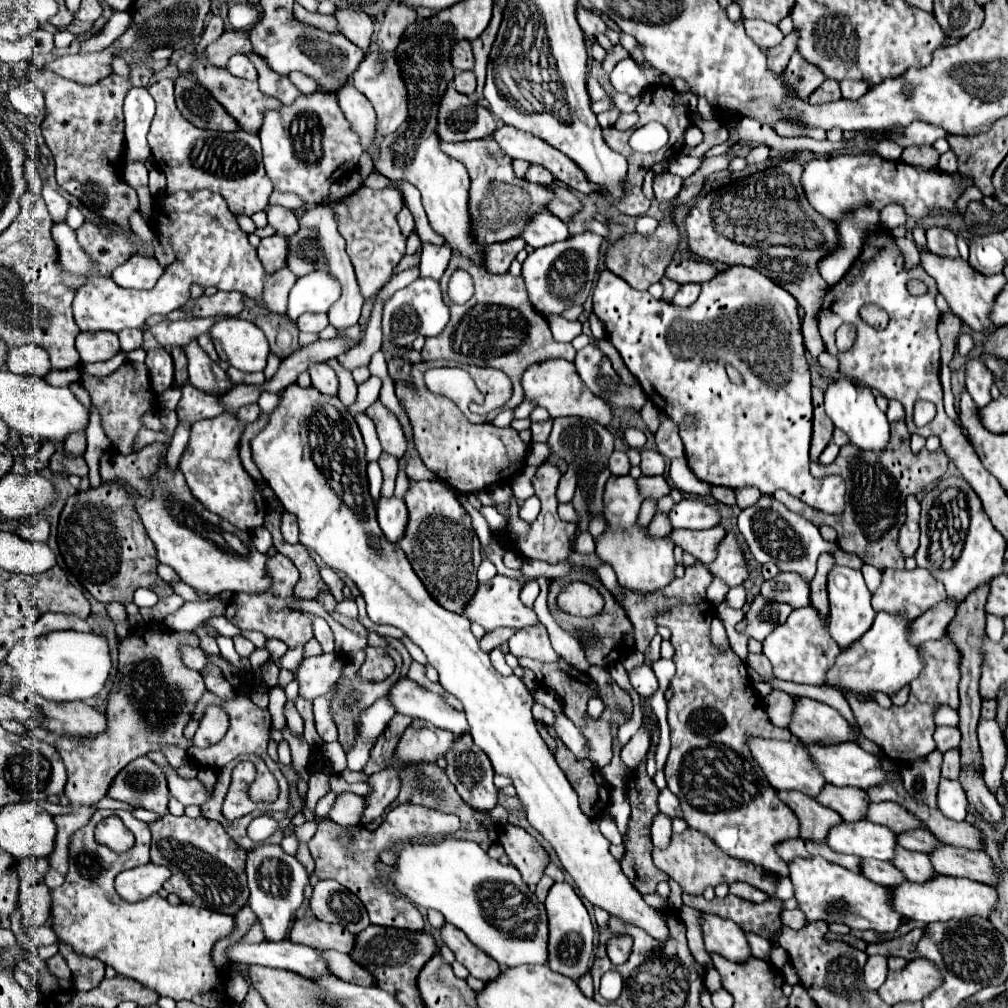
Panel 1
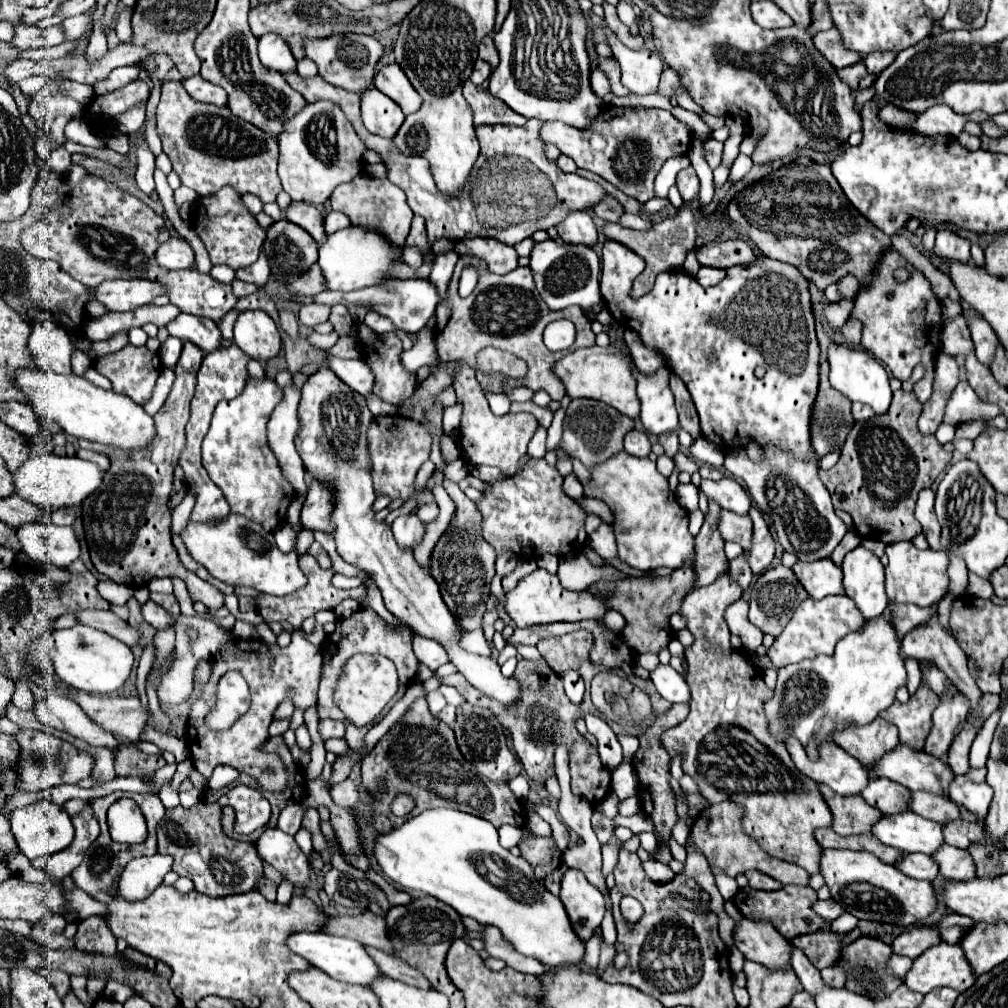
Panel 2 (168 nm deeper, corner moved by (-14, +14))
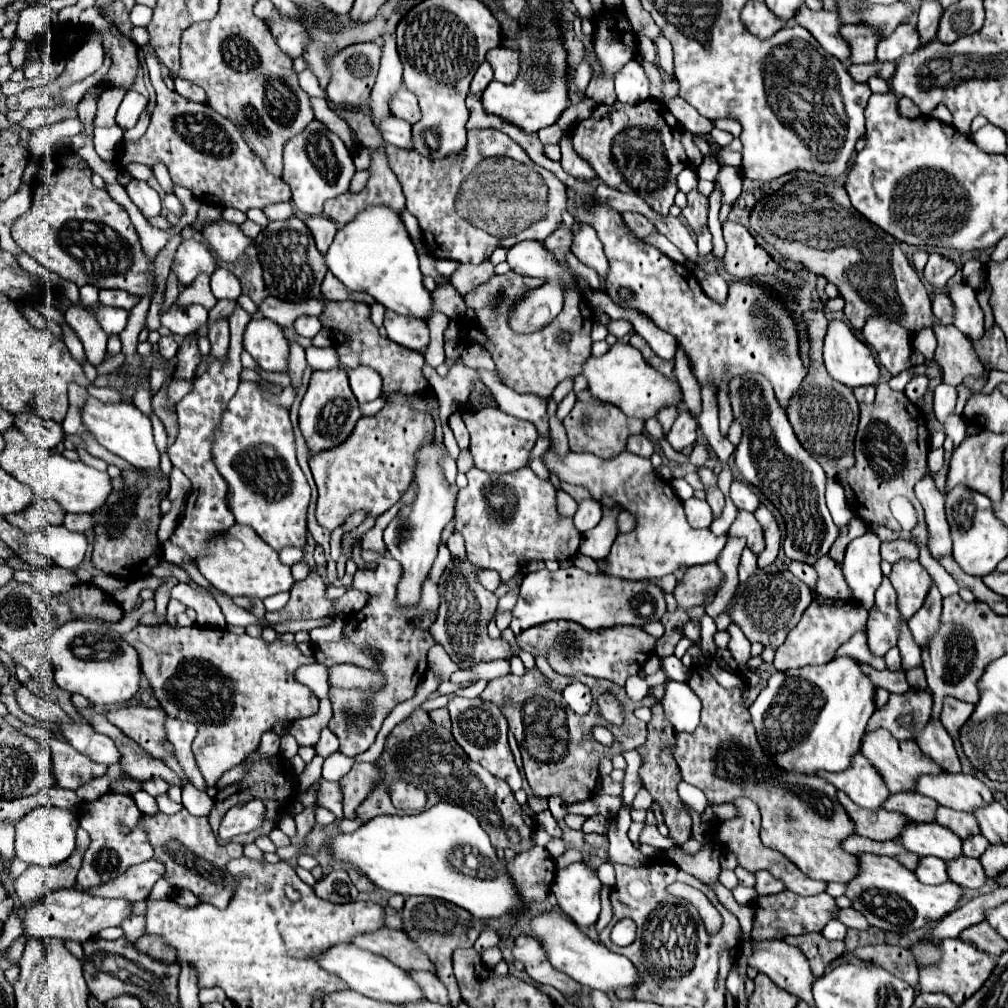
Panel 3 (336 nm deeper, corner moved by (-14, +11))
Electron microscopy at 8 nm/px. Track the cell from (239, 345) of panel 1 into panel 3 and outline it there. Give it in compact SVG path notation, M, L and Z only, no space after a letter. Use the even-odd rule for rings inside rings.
M252 319L244 333L244 349L260 369L270 373L288 373L290 343L274 321Z

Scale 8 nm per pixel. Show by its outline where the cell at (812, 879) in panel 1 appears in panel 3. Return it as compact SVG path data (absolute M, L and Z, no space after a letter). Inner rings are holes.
M860 855L860 875L848 883L846 897L852 901L852 907L864 913L872 927L892 931L892 933L908 933L912 929L926 927L944 919L952 913L962 899L960 885L946 881L944 885L924 885L916 879L914 871L906 869L892 857L878 855Z

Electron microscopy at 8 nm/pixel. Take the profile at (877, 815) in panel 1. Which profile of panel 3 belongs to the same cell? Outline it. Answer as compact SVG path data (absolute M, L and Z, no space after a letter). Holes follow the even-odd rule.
M938 807L938 811L936 811L936 821L938 821L940 825L956 831L958 837L962 837L962 839L980 833L980 825L976 823L976 817L974 817L972 813L954 811L954 809L948 809L948 807Z

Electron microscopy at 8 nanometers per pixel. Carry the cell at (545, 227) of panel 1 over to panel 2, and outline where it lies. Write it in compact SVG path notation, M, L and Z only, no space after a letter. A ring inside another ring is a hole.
M574 210L570 212L564 222L556 224L558 236L564 242L570 244L586 244L586 246L594 246L598 240L596 234L596 224L592 220L592 216L586 210Z

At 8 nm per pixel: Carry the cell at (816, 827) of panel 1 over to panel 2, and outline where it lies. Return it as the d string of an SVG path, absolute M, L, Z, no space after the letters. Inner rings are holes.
M820 784L820 794L832 812L830 828L840 836L868 834L868 826L880 816L880 810L868 806L862 796L840 796L824 784Z

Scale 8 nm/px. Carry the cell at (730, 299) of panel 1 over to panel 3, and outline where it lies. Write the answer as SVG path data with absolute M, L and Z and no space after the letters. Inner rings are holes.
M598 199L594 201L594 205L578 205L574 209L574 221L578 225L594 227L598 239L604 245L604 253L606 253L606 257L610 261L610 271L606 275L606 293L610 295L610 299L616 301L622 307L630 307L630 309L636 309L636 311L644 313L660 329L672 333L676 337L676 341L684 347L684 351L688 353L688 357L692 361L694 375L696 375L700 385L704 385L704 383L708 383L708 379L712 379L714 385L720 387L722 375L726 375L730 379L734 375L742 375L742 373L748 373L748 371L764 373L770 379L780 405L786 407L788 397L792 397L792 393L800 387L800 381L804 379L806 367L802 365L800 355L798 355L798 337L796 337L794 319L784 309L780 299L776 299L772 293L768 293L758 283L752 285L750 281L736 281L736 283L730 285L728 301L724 305L714 303L702 291L696 275L690 273L690 269L686 265L674 263L664 253L660 253L654 245L648 245L642 239L638 239L626 227L626 223L622 221L622 215L618 211L610 209L606 203L600 203ZM620 289L628 289L632 293L632 297L622 299Z

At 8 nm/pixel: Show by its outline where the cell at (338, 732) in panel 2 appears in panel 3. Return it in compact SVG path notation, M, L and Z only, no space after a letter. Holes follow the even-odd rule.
M326 727L326 729L322 729L322 737L320 737L320 741L316 743L316 755L320 755L320 757L330 757L332 753L336 753L338 751L338 741L336 741L336 735L332 735L332 731Z

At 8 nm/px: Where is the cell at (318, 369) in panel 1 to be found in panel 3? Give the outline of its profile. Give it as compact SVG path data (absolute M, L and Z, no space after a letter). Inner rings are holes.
M370 367L348 369L348 377L358 403L368 403L382 395L382 377L374 369Z

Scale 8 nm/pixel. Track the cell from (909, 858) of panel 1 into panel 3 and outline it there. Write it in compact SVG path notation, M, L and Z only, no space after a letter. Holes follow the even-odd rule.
M964 855L958 857L956 861L948 861L948 875L950 875L950 881L968 889L980 889L988 881L980 861Z

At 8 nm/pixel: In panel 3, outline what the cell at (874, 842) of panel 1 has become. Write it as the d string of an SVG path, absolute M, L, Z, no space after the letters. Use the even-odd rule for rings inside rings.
M910 823L898 841L918 857L934 855L950 861L962 855L962 839L938 823Z

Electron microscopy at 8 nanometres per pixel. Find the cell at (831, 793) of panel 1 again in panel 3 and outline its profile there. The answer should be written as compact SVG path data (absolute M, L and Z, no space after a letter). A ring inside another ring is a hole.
M896 793L890 795L890 799L884 803L884 809L888 811L898 811L906 815L912 821L926 821L932 823L936 817L938 803L932 801L930 797L924 797L920 793Z

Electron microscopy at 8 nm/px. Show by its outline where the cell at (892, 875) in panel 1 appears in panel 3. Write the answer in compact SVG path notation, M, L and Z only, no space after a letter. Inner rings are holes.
M924 857L918 863L918 869L914 871L916 877L926 883L926 885L942 885L948 881L948 873L946 873L946 863L938 857Z

